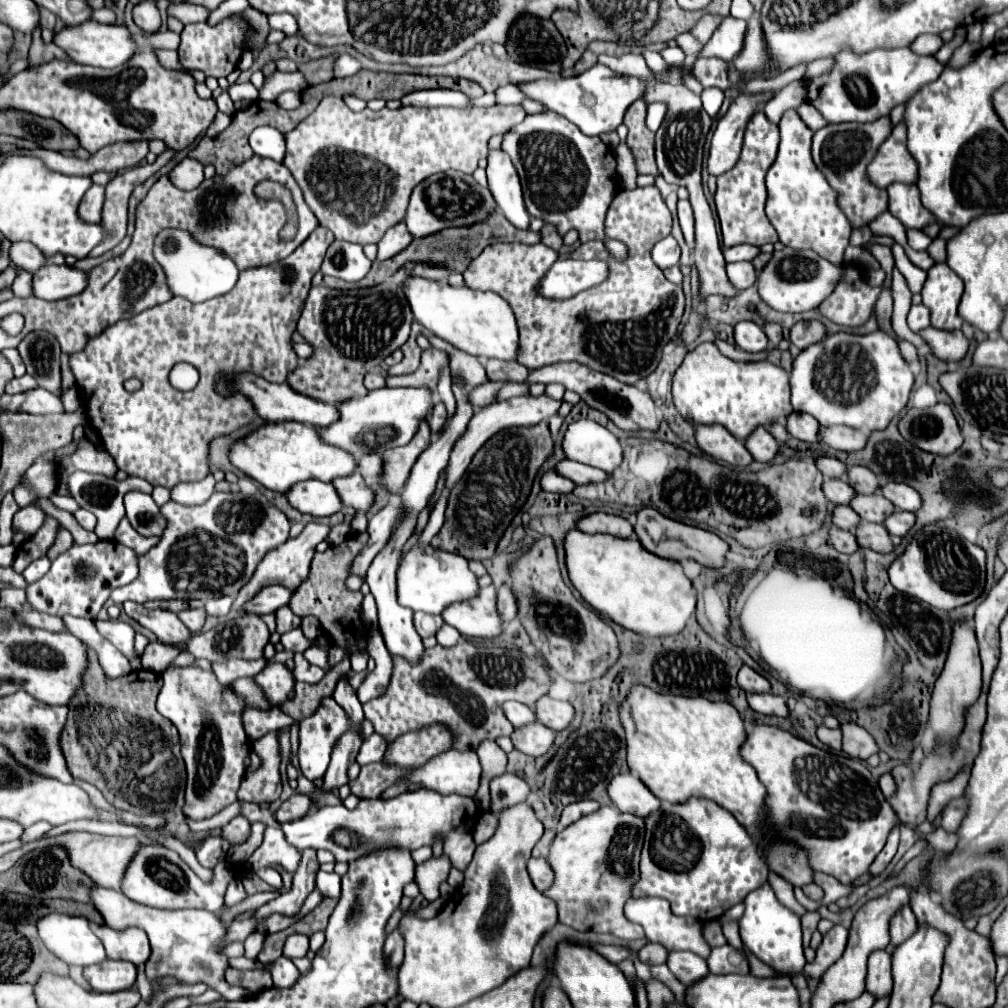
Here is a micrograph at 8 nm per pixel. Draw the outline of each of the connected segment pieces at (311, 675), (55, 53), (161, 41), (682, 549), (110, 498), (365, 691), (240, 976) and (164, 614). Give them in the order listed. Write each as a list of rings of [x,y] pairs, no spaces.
[[[294,654],[294,672],[296,672],[296,680],[302,680],[302,682],[308,682],[308,684],[316,684],[320,682],[324,676],[326,676],[326,670],[320,668],[320,666],[312,666],[308,664],[302,654]]]
[[[36,30],[32,34],[32,46],[30,46],[30,56],[28,56],[28,64],[32,66],[42,66],[48,64],[50,60],[70,60],[70,56],[58,48],[56,44],[44,44],[40,38],[40,30]]]
[[[172,31],[158,32],[150,36],[142,36],[138,34],[132,34],[132,38],[140,49],[152,48],[152,49],[170,49],[177,50],[180,44],[180,34]]]
[[[642,508],[638,512],[638,524],[634,526],[634,530],[636,530],[640,544],[648,552],[652,552],[660,558],[666,558],[666,560],[674,560],[674,562],[696,560],[704,568],[722,568],[726,564],[726,554],[730,552],[730,546],[718,534],[670,520],[652,508]]]
[[[72,472],[66,486],[80,508],[92,512],[98,518],[98,526],[94,530],[98,538],[110,540],[126,514],[122,504],[122,480],[102,474]]]
[[[370,630],[368,632],[368,648],[366,652],[374,658],[376,662],[376,668],[364,678],[362,686],[356,690],[358,694],[358,700],[362,704],[378,698],[384,694],[384,690],[388,688],[388,682],[392,678],[392,656],[380,636],[378,630]]]
[[[228,968],[226,972],[230,984],[238,984],[250,992],[260,992],[272,986],[272,976],[266,970],[236,970]]]
[[[128,602],[128,604],[124,604],[124,612],[130,618],[134,618],[138,624],[142,624],[144,628],[154,632],[158,638],[162,638],[162,642],[166,642],[166,644],[184,646],[190,636],[190,630],[184,628],[184,624],[178,620],[178,616],[170,610],[160,610],[160,608],[148,610],[146,606]]]

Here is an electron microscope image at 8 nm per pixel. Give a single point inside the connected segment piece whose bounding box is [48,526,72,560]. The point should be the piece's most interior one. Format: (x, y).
(63, 540)

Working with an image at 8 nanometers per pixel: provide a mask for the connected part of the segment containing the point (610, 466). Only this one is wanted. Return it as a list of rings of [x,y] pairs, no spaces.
[[[594,420],[570,424],[562,446],[570,460],[600,468],[608,474],[612,474],[624,460],[624,448],[618,438]]]

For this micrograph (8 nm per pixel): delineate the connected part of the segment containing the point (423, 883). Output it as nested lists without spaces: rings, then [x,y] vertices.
[[[442,854],[440,858],[432,856],[426,862],[416,866],[416,884],[428,902],[434,902],[440,896],[438,886],[448,878],[450,868],[452,868],[452,862],[446,854]]]

